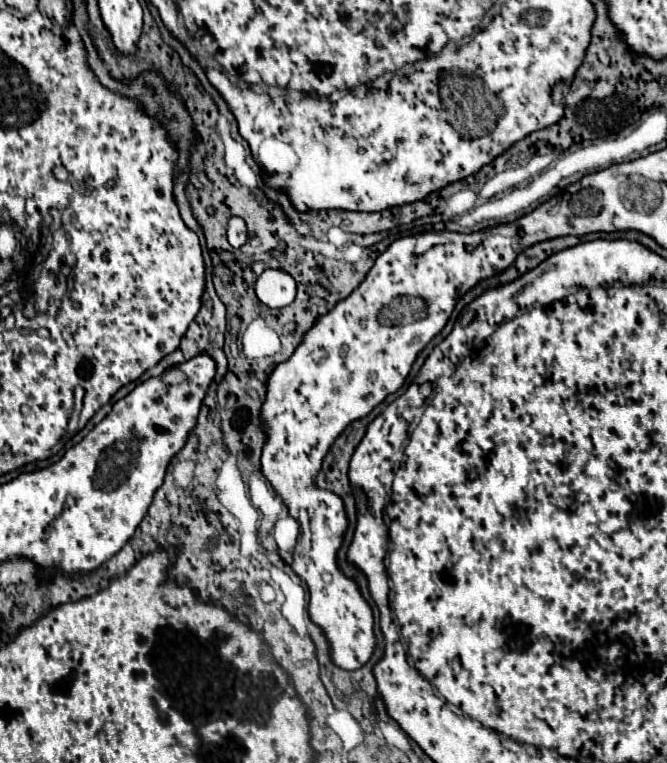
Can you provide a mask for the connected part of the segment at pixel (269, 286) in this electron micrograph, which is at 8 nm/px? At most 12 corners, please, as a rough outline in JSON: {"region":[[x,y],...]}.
{"region":[[277,270],[275,280],[257,280],[255,294],[269,308],[289,306],[295,280]]}

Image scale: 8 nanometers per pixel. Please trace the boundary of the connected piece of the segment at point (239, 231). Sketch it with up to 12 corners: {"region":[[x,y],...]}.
{"region":[[231,218],[227,239],[238,249],[248,240],[247,226],[241,218]]}

